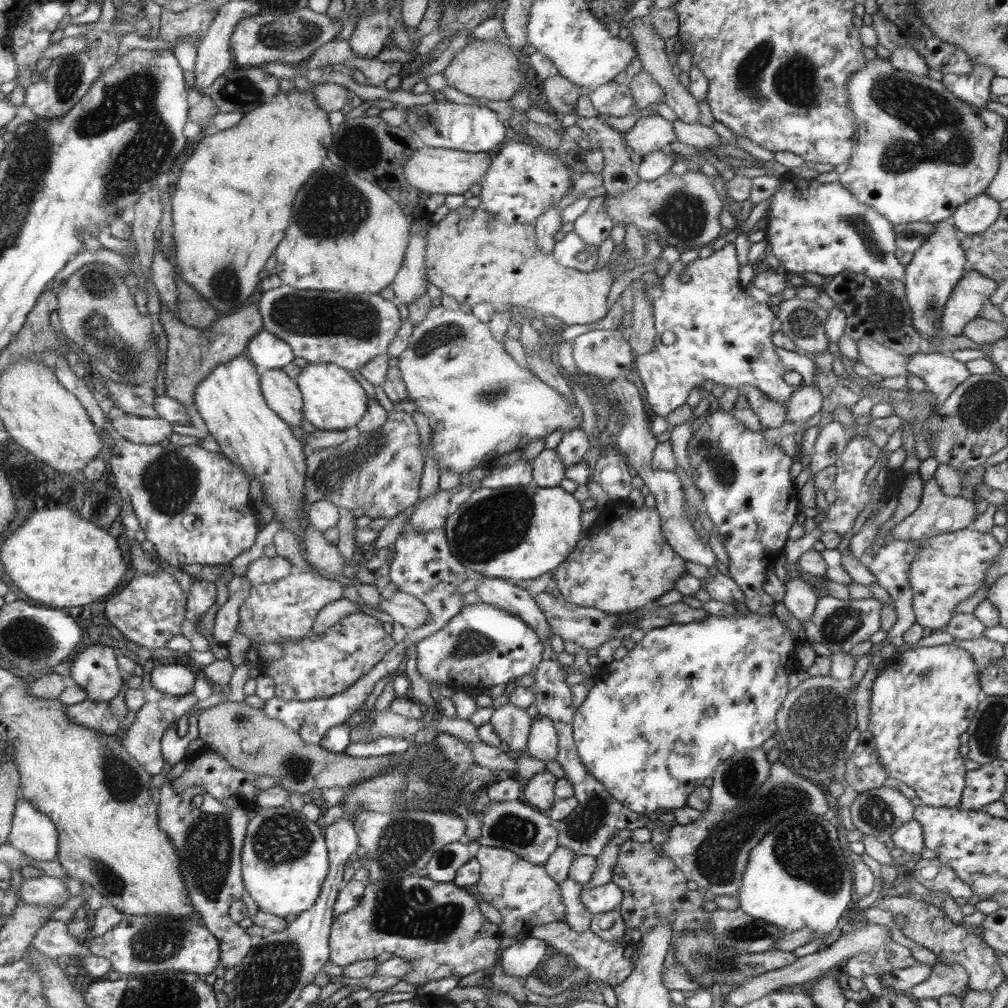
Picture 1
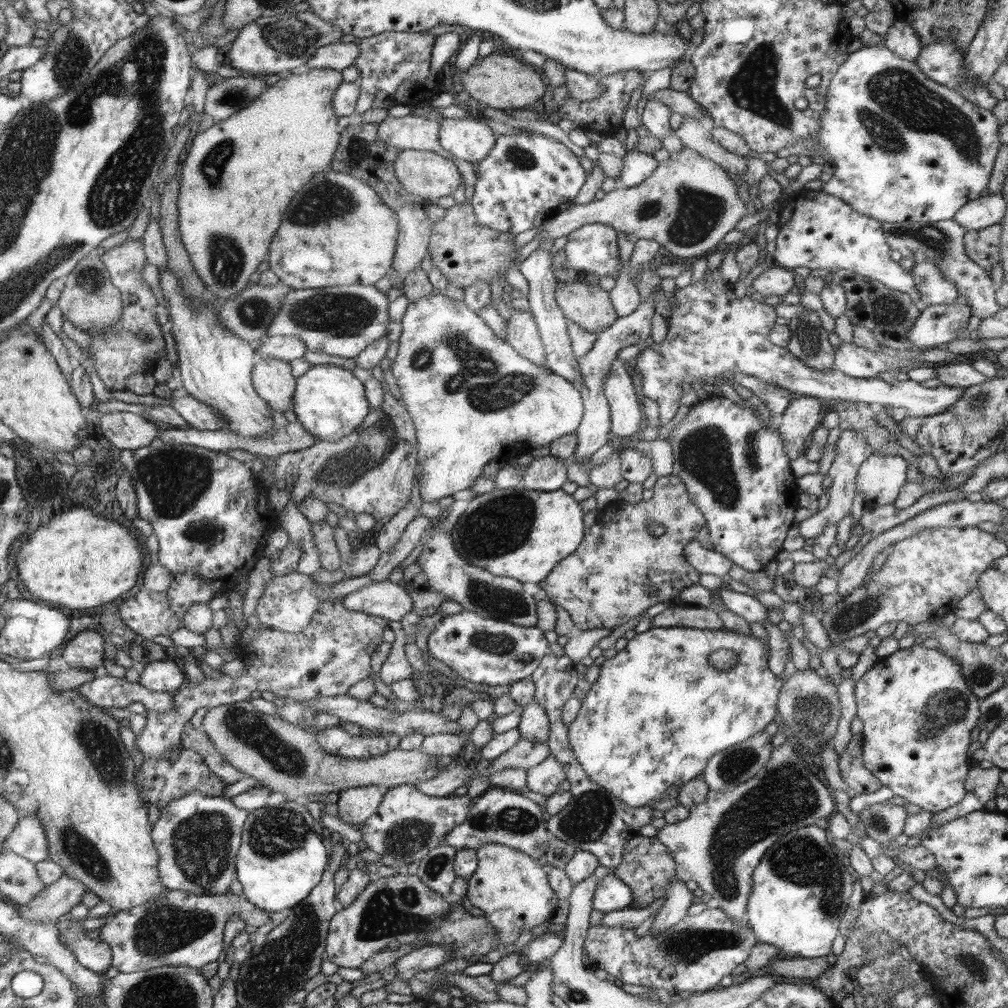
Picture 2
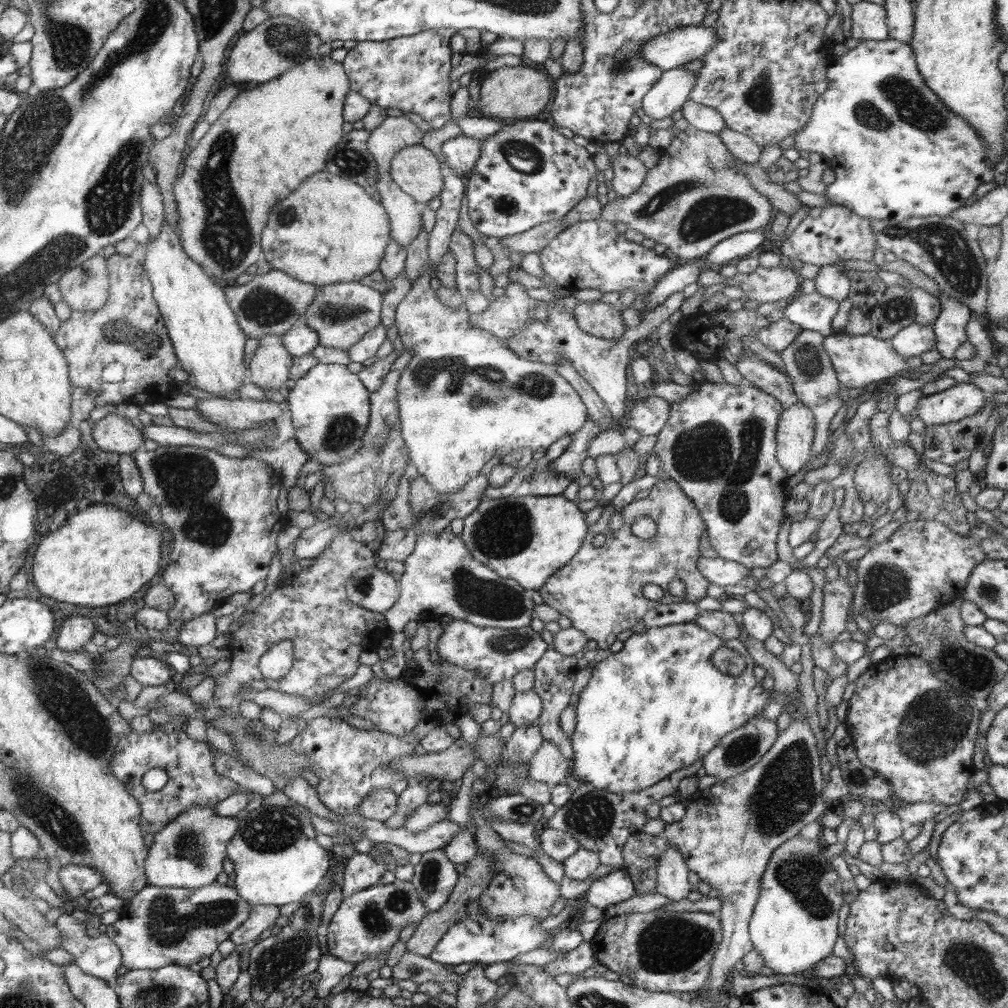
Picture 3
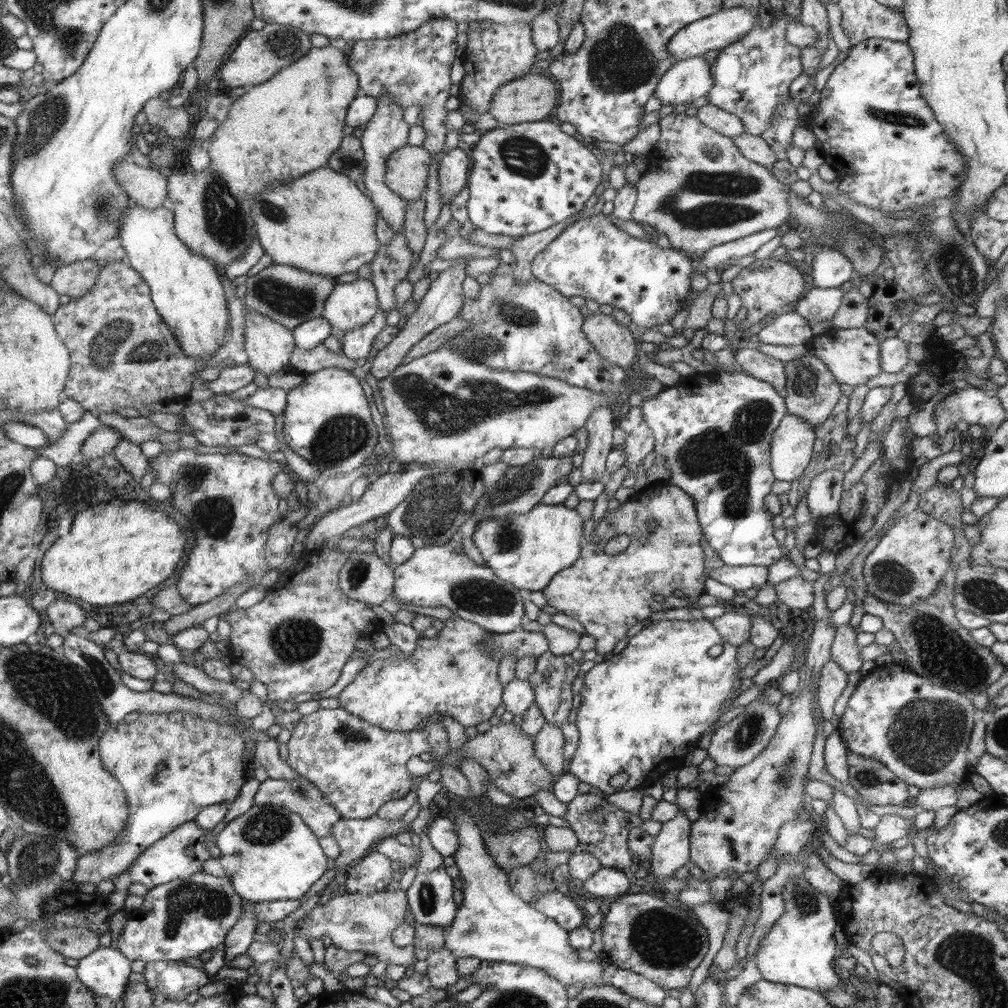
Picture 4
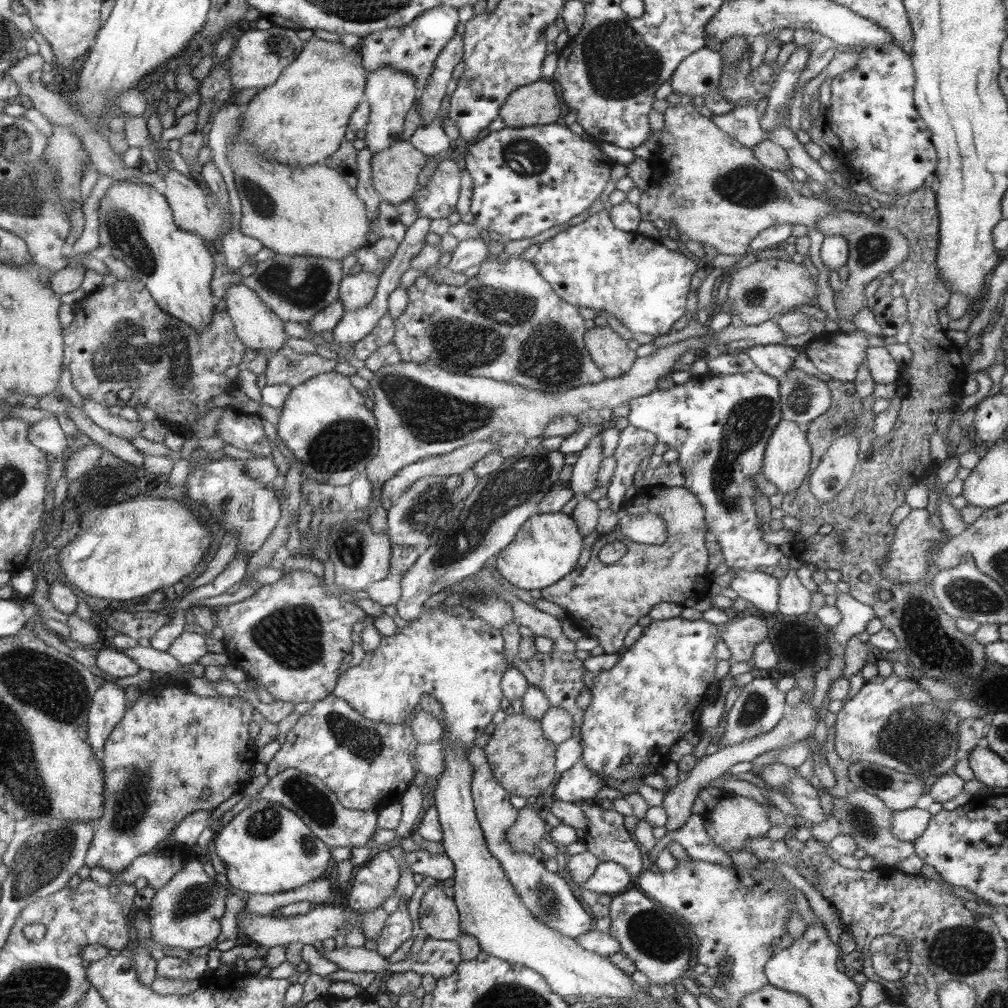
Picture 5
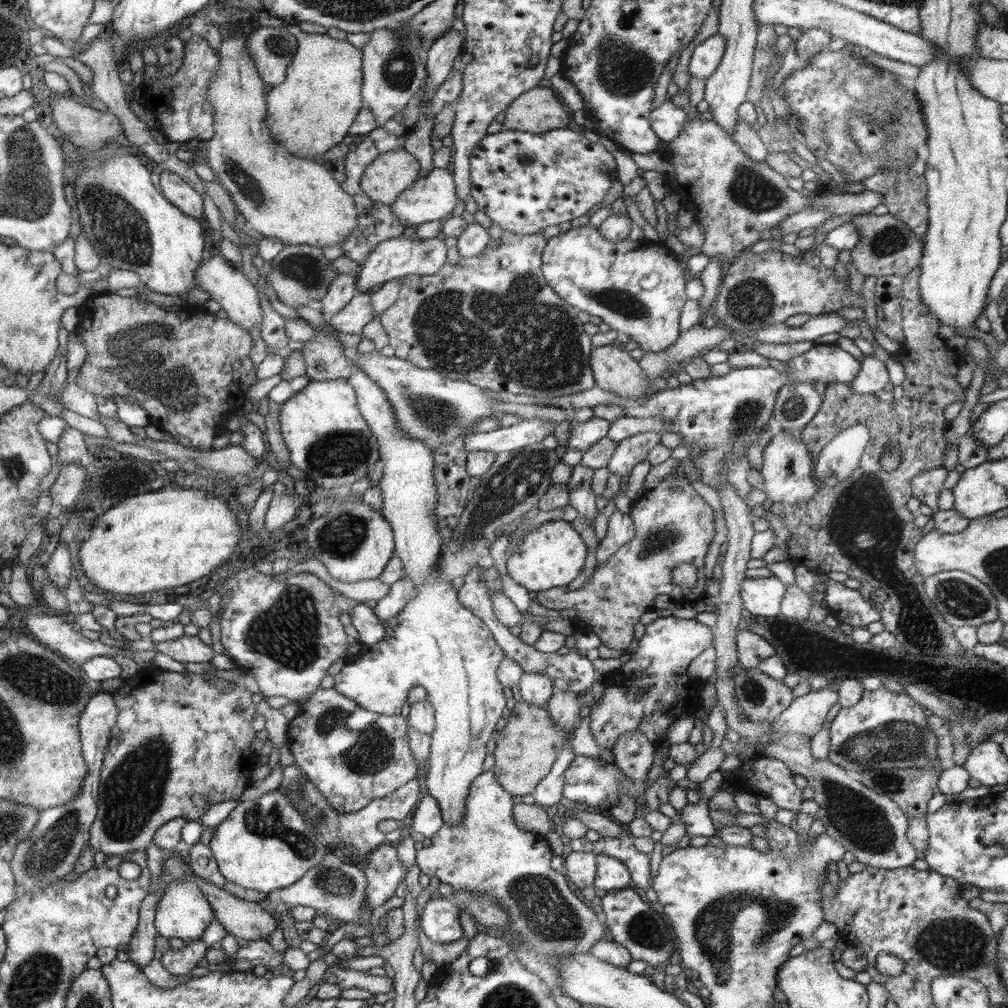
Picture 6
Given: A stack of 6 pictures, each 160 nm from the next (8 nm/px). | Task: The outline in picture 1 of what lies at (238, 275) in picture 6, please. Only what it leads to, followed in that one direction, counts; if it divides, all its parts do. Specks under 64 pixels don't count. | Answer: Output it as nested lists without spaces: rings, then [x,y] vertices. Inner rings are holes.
[[[276,368],[275,370],[261,371],[260,382],[261,391],[266,398],[268,406],[272,408],[280,418],[284,419],[289,426],[301,427],[302,421],[305,419],[304,396],[301,394],[300,387],[297,386],[296,380],[284,373],[283,368]]]

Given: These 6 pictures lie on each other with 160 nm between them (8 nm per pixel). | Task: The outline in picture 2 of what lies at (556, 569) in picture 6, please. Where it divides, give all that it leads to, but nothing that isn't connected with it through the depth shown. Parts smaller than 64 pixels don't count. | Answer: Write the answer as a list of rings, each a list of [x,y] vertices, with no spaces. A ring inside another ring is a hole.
[[[526,487],[522,490],[495,488],[470,501],[466,512],[453,527],[451,537],[455,548],[468,564],[484,568],[494,576],[506,576],[522,583],[539,584],[563,558],[570,556],[580,546],[586,530],[584,514],[580,503],[562,489],[542,492]]]

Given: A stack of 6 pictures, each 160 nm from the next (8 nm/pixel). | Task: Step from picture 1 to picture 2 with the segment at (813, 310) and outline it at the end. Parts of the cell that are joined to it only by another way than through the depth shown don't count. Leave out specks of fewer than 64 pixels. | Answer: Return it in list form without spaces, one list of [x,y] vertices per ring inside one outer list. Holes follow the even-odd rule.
[[[816,311],[800,313],[791,318],[787,325],[791,332],[787,349],[796,358],[818,372],[834,370],[835,348]]]

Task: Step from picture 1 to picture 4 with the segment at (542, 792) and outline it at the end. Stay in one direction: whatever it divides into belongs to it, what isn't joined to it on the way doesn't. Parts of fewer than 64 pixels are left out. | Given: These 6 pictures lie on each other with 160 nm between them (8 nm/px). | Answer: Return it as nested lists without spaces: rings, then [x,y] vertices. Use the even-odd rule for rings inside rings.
[[[546,722],[533,739],[536,755],[549,772],[555,776],[566,772],[565,735],[561,727]]]

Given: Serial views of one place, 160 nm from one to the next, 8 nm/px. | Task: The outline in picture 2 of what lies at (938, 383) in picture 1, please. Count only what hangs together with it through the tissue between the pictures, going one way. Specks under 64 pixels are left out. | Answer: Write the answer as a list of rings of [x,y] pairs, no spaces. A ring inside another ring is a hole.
[[[966,360],[948,362],[947,364],[934,364],[936,369],[936,379],[943,386],[954,387],[956,389],[966,389],[970,386],[984,384],[990,378],[984,377],[978,370]]]

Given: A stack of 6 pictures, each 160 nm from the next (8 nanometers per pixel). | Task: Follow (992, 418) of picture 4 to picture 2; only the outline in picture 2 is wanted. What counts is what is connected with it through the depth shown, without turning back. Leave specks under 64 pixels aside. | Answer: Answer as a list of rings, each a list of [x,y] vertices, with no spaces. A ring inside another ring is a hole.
[[[719,267],[707,270],[698,282],[691,281],[684,288],[676,288],[674,300],[676,302],[669,304],[670,312],[665,317],[668,327],[666,338],[659,344],[650,342],[644,345],[636,357],[636,368],[642,373],[642,394],[647,401],[658,404],[661,427],[672,421],[681,406],[683,382],[691,385],[696,381],[703,383],[708,378],[724,380],[726,372],[756,377],[782,387],[794,396],[862,402],[875,408],[904,408],[908,416],[914,418],[942,414],[958,402],[964,392],[943,385],[927,388],[912,380],[896,380],[888,384],[881,378],[850,378],[835,369],[818,372],[806,366],[787,348],[770,342],[769,334],[778,318],[775,307],[753,300],[748,295],[743,298],[736,296],[732,285],[722,278]]]

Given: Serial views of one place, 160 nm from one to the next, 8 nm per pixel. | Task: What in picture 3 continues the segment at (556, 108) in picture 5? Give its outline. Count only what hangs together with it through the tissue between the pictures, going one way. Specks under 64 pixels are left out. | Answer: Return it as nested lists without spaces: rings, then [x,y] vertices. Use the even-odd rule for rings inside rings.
[[[512,66],[494,69],[481,83],[478,107],[486,117],[502,118],[509,121],[536,116],[552,100],[552,82],[548,73],[538,72],[528,66]]]

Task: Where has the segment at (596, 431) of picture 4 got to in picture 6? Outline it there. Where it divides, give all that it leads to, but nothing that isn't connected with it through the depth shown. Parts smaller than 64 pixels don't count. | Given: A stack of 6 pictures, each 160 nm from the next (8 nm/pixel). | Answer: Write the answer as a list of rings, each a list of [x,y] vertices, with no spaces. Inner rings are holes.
[[[579,463],[573,466],[570,480],[566,484],[569,492],[569,505],[578,512],[584,522],[594,522],[598,516],[597,494],[592,490],[594,469]]]

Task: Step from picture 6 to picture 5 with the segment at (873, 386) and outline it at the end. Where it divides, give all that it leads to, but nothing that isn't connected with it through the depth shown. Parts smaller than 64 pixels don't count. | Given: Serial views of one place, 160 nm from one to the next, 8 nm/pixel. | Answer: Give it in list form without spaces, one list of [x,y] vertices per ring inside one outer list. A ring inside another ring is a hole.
[[[869,346],[866,354],[865,365],[874,384],[894,384],[903,378],[902,365],[896,362],[885,346]]]

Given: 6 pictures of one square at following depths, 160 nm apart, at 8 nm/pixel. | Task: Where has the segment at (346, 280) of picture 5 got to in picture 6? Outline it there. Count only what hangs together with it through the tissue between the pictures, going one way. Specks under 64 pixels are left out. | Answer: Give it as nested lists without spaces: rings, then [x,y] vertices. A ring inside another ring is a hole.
[[[417,236],[406,238],[391,238],[378,244],[367,256],[356,276],[355,287],[358,293],[371,293],[383,283],[406,275],[436,274],[446,262],[446,243],[437,237],[432,239]]]

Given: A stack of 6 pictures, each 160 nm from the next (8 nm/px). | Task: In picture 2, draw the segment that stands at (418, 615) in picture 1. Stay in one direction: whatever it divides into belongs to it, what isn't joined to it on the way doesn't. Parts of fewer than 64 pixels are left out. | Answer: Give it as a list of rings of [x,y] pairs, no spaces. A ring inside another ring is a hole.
[[[390,580],[368,581],[358,590],[343,597],[346,610],[398,620],[414,608],[407,590]]]

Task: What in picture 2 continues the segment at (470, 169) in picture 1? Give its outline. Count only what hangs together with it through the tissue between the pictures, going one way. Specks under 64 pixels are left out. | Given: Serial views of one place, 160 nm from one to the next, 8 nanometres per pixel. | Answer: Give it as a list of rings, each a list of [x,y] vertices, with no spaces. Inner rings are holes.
[[[399,151],[394,174],[408,192],[430,203],[451,196],[461,183],[456,164],[436,151]]]

